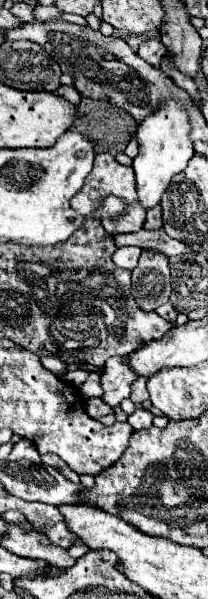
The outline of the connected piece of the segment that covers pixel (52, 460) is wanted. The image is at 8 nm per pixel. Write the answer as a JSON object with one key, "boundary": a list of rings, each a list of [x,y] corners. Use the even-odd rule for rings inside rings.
{"boundary":[[[46,454],[46,456],[42,456],[42,462],[48,464],[48,466],[52,466],[52,468],[56,468],[56,470],[60,470],[60,472],[64,474],[64,478],[70,478],[70,482],[80,484],[80,476],[78,476],[60,456],[56,456],[56,454]]]}

